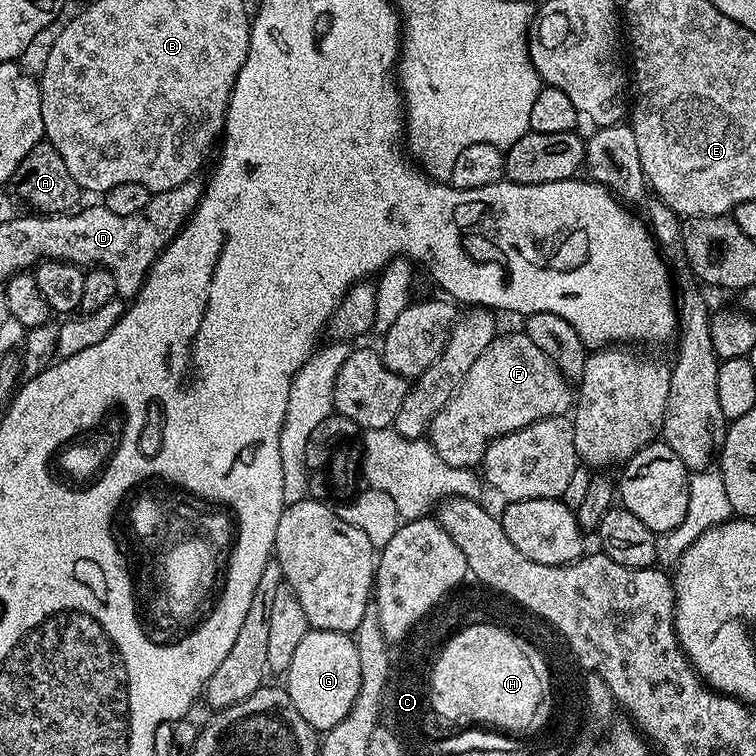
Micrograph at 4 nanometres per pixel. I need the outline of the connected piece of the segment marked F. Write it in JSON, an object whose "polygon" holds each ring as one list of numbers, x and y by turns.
{"polygon":[[523,330,508,332,505,336,503,333,497,335,491,346,474,362,460,388,446,402,441,412,433,417,426,439,434,446,442,462,450,462,450,466,459,468,475,469,483,461,486,450,496,437,517,432,520,428,551,416,565,415,573,404,573,385,557,370,555,362,546,354,542,354,542,350,538,350,538,346,530,342]]}

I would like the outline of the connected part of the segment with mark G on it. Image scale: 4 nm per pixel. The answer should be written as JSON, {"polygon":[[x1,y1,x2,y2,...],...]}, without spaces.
{"polygon":[[312,628,302,638,286,673,290,702,317,733,328,732,354,706,362,682,362,665,358,662,358,646,347,632,331,632]]}

